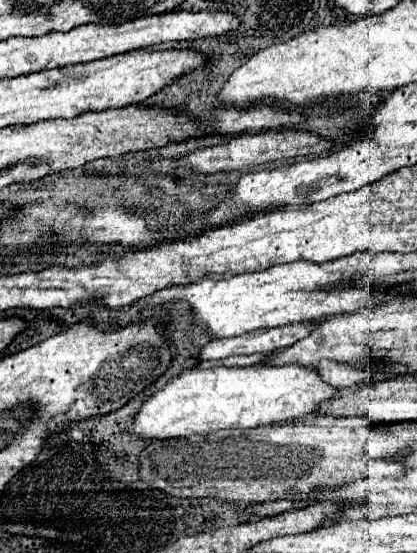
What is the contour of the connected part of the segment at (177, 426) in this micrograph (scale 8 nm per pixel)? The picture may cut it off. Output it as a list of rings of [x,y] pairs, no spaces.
[[[250,365],[250,367],[214,367],[214,369],[190,369],[190,371],[184,371],[182,375],[178,375],[176,379],[172,379],[162,391],[158,391],[156,395],[148,397],[146,403],[142,405],[142,409],[138,411],[136,419],[134,419],[134,425],[128,429],[130,433],[136,433],[136,435],[142,435],[142,437],[154,437],[154,439],[170,439],[170,437],[188,437],[188,435],[206,435],[206,433],[214,433],[214,431],[220,431],[220,429],[254,429],[254,427],[262,427],[262,425],[272,425],[272,423],[282,423],[282,421],[288,421],[288,419],[298,419],[298,417],[306,417],[314,411],[318,411],[320,403],[322,401],[330,401],[338,397],[338,389],[332,387],[330,383],[326,383],[320,373],[316,369],[302,369],[302,365]]]

